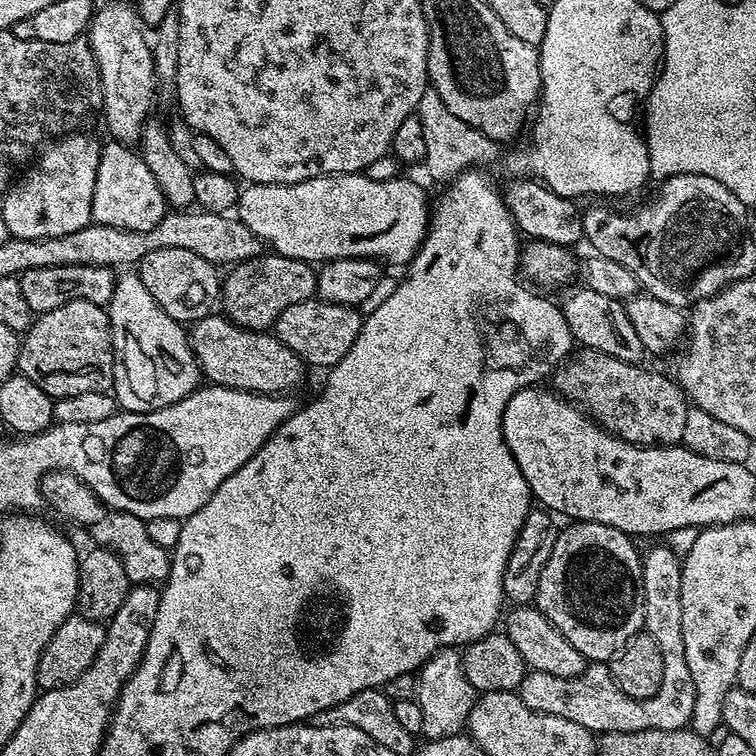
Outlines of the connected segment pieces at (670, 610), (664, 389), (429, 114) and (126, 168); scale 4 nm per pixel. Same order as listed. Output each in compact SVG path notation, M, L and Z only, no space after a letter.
M668 546L652 548L648 553L645 551L640 566L644 575L644 611L648 614L661 612L664 615L662 644L666 649L666 659L664 681L662 686L658 686L658 694L645 700L630 698L630 694L623 692L614 682L612 669L607 663L592 662L574 678L557 678L554 674L525 671L518 689L522 702L526 702L526 706L538 714L554 714L554 718L578 722L578 726L594 734L688 728L694 714L696 694L694 678L690 678L690 666L686 666L686 646L682 646L681 567L681 557Z
M586 348L569 355L555 369L550 384L565 400L585 409L600 427L626 442L645 446L679 445L684 439L690 401L671 375L663 376L644 367Z
M429 88L423 92L416 115L422 125L422 134L425 135L426 158L423 163L432 179L450 182L469 168L488 166L484 164L499 158L501 145L481 131L474 130L462 119L455 118L437 91Z
M109 139L107 143L101 147L98 174L94 178L93 221L122 230L151 230L153 226L158 226L158 222L162 222L166 211L158 178L150 174L150 166L146 166L135 147L119 144L114 139Z

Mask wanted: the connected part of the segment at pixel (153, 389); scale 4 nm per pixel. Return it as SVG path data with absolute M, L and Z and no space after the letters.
M121 275L117 279L106 311L112 327L112 349L116 355L111 391L123 411L153 412L186 398L201 387L200 364L185 325L170 318L170 314L154 302L150 290L142 286L139 275Z

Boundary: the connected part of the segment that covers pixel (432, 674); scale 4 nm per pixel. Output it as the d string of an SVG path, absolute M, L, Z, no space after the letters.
M455 647L442 648L418 670L416 701L422 706L422 736L437 740L461 735L468 727L468 715L476 704L478 693L464 673L462 656Z

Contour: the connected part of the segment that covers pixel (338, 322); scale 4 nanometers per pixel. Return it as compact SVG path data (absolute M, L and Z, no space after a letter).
M313 298L282 310L274 325L274 335L280 339L280 343L294 350L294 354L298 354L305 365L317 364L321 370L327 370L346 358L346 350L354 346L354 338L358 338L363 324L364 317L353 305Z

